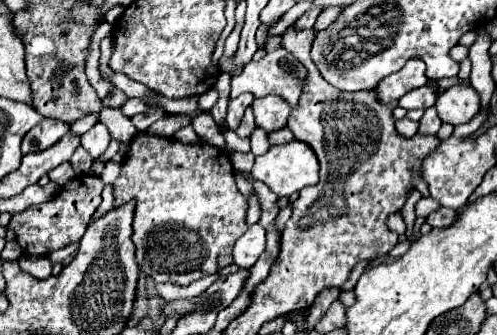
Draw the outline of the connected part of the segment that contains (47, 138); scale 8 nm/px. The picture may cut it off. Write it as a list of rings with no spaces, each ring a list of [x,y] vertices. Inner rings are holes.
[[[43,119],[37,123],[23,139],[21,149],[49,149],[55,145],[63,135],[69,133],[69,125],[63,121],[53,121],[53,119]]]

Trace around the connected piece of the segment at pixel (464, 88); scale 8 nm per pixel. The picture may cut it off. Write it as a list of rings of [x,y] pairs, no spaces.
[[[453,85],[439,93],[435,109],[443,123],[459,125],[471,121],[479,113],[481,105],[479,95],[471,85]]]

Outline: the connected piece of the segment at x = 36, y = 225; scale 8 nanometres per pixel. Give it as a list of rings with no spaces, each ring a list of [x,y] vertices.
[[[81,175],[81,177],[71,179],[55,199],[41,203],[41,205],[33,205],[33,207],[25,209],[23,213],[15,215],[9,223],[9,227],[15,231],[17,243],[21,245],[23,253],[47,255],[51,251],[77,243],[83,237],[83,233],[91,221],[91,215],[101,205],[101,191],[103,191],[103,181],[99,177]]]

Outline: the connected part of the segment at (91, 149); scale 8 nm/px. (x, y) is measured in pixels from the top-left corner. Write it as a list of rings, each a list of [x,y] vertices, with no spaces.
[[[95,123],[87,133],[81,135],[81,145],[95,159],[101,157],[101,153],[107,149],[109,141],[111,141],[111,135],[109,135],[109,131],[107,131],[107,127],[103,123]]]

